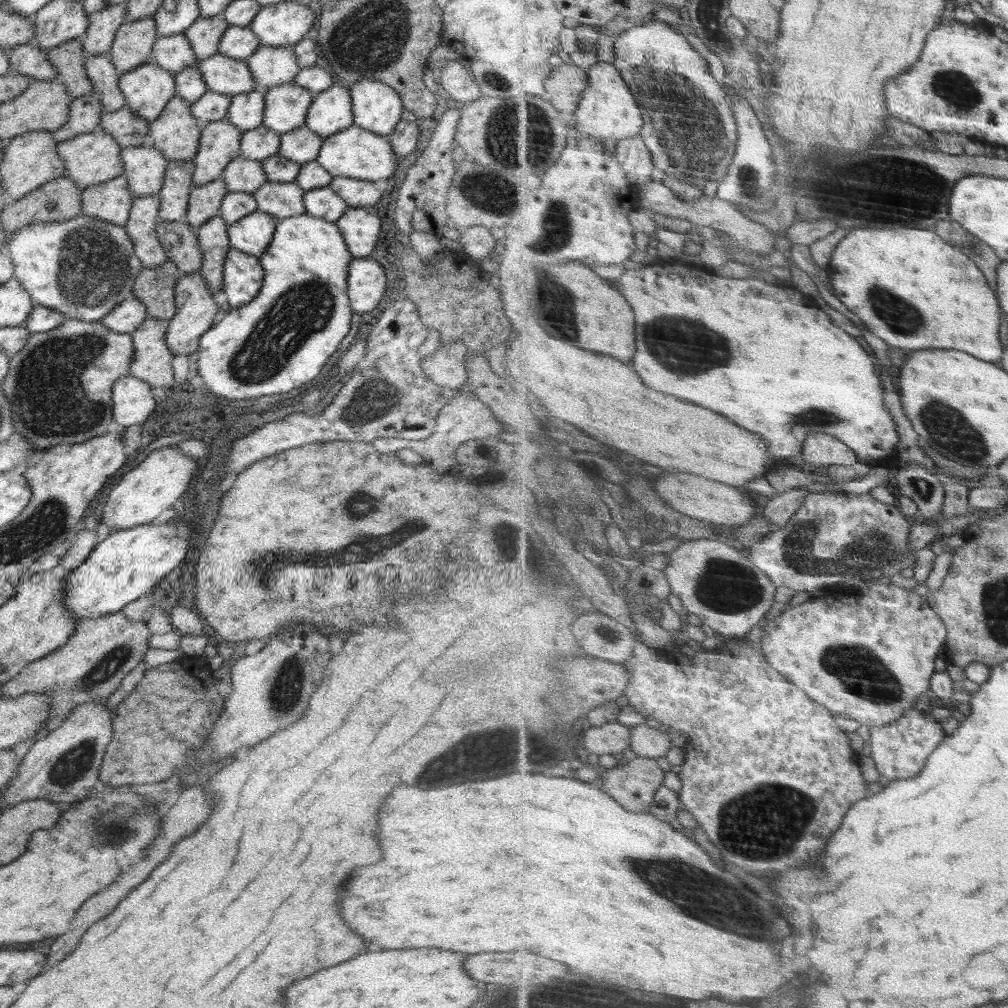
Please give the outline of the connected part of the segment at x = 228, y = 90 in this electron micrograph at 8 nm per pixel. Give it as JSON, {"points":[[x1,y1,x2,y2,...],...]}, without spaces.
{"points":[[216,53,198,60,198,68,208,91,232,97,256,90,256,80,242,60]]}

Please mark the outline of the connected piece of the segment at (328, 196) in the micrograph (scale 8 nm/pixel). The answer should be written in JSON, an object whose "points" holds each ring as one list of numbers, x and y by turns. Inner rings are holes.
{"points":[[328,186,305,191,304,208,310,216,335,223,344,214,348,204]]}

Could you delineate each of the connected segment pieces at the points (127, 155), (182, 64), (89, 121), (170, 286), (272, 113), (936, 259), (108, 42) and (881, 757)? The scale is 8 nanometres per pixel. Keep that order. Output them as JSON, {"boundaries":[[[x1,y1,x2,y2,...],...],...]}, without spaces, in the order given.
{"boundaries":[[[130,146,120,151,123,175,133,198,158,195,164,184,167,158,154,147]],[[184,34,158,37,152,50,152,56,160,68,174,75,182,72,184,68,194,66,197,60]],[[86,94,73,99,67,112,68,121,58,130,52,131,52,138,56,142,59,143,76,135,100,130,101,114,103,112,98,94]],[[170,259,160,266,143,268,136,277,133,298,144,304,148,317,160,321,170,320,176,312,176,283,183,275]],[[290,80,265,90,263,125,276,134,290,132,305,124,314,94]],[[860,228,852,229,850,234,840,242,836,249,833,262,831,264,835,274,833,276,834,294,844,303,849,310,860,317,874,333,886,340,894,347,904,349,928,350,928,348,956,348,956,350,972,352,974,356,980,357,991,363,1001,362,1004,358,1003,336,1000,332,1003,327,1003,314,999,293,988,283,988,277,983,269,978,268,975,260,968,256,956,245,950,244,943,236,940,236,935,229,926,228,900,228,900,230,884,230,884,228]],[[126,2,108,6,105,10,87,16,88,29,81,40,86,55,102,54,110,60,115,33,126,22,126,6]],[[911,709,902,719,890,726,874,726,871,731,872,758,877,770,891,781,900,778,916,778,924,772,930,756,940,748,946,740,946,729,934,715,926,711]]]}

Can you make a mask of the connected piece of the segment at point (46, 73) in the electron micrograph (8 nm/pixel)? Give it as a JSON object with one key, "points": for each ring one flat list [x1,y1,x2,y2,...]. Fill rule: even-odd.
{"points":[[35,42,12,49,8,53,8,64,11,72,28,76,31,82,34,80,48,82,58,76,56,68,48,62,47,52,40,51]]}

